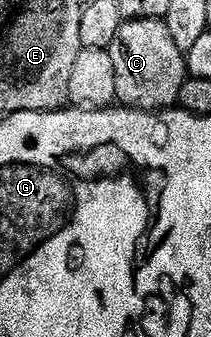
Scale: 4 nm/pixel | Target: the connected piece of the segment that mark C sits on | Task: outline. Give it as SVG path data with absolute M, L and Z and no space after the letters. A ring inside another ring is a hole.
M163 19L127 20L118 29L118 37L114 37L110 50L114 61L116 103L119 106L130 107L134 111L167 111L179 104L182 85L190 77L188 61L185 52L178 49L174 36Z

